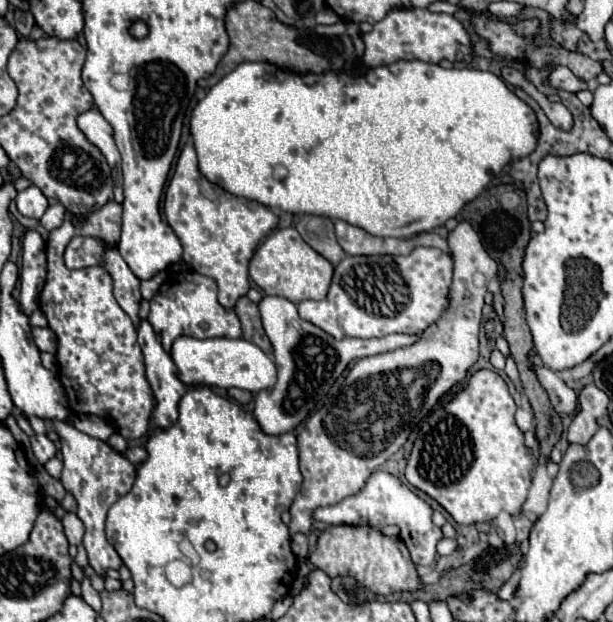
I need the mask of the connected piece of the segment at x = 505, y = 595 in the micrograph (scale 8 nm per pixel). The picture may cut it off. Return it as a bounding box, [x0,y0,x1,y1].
[497,575,519,601]

